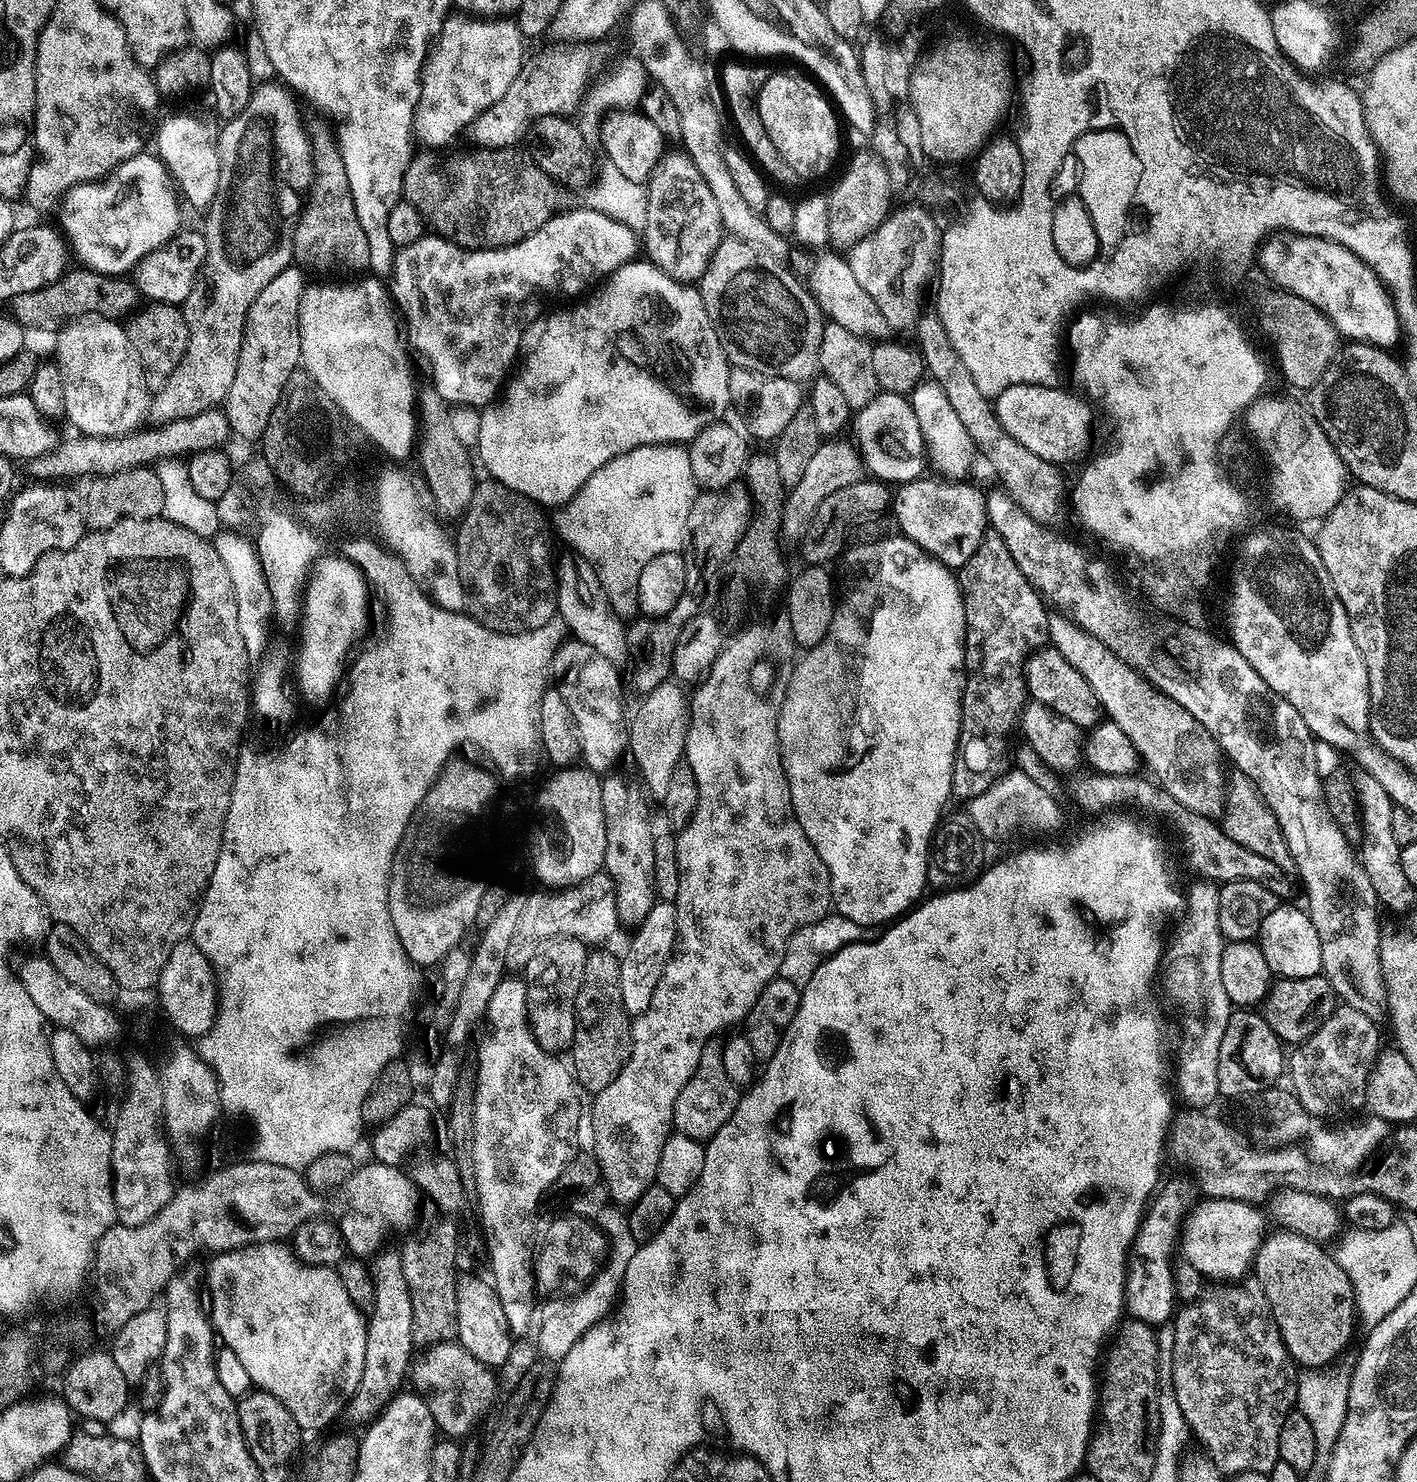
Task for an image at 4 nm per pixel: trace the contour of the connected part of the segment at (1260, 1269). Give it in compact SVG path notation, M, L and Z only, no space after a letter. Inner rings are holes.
M1287 1230L1274 1232L1265 1237L1256 1255L1255 1283L1264 1291L1293 1365L1304 1370L1327 1369L1331 1360L1347 1350L1356 1332L1358 1311L1352 1283L1327 1247Z

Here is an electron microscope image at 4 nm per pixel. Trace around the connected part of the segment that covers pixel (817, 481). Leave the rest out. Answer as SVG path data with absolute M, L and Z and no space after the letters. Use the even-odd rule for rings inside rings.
M828 438L821 442L818 451L810 457L810 463L806 465L798 486L787 493L780 519L780 535L785 541L799 541L804 537L818 506L822 506L822 502L826 502L826 498L834 494L834 490L842 490L842 486L850 486L850 482L861 480L862 464L857 453L841 442L838 438Z

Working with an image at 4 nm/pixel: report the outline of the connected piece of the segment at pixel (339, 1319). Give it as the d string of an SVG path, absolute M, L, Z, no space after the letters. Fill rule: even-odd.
M283 1243L274 1244L254 1244L250 1248L239 1248L233 1252L217 1252L211 1257L208 1264L208 1300L212 1303L210 1306L210 1321L212 1323L215 1335L219 1343L225 1348L229 1348L238 1356L245 1368L246 1374L250 1374L253 1385L259 1391L268 1392L298 1422L298 1426L305 1432L316 1432L319 1428L324 1428L340 1411L349 1407L351 1398L358 1390L360 1385L360 1372L366 1362L366 1338L368 1337L368 1326L365 1313L360 1312L351 1302L346 1289L342 1286L342 1279L339 1277L335 1267L307 1267L298 1262L295 1255L289 1252L289 1249Z

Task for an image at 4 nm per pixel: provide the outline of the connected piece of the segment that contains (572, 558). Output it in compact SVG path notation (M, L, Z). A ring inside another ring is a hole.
M568 550L565 556L556 556L554 560L554 573L556 576L556 611L559 619L564 619L564 624L569 628L571 635L575 639L586 642L594 649L603 652L612 664L619 665L620 660L627 661L630 653L628 651L628 643L626 637L626 628L622 623L621 617L613 612L611 605L608 604L607 596L603 592L603 587L599 582L599 575L596 567L583 556Z

